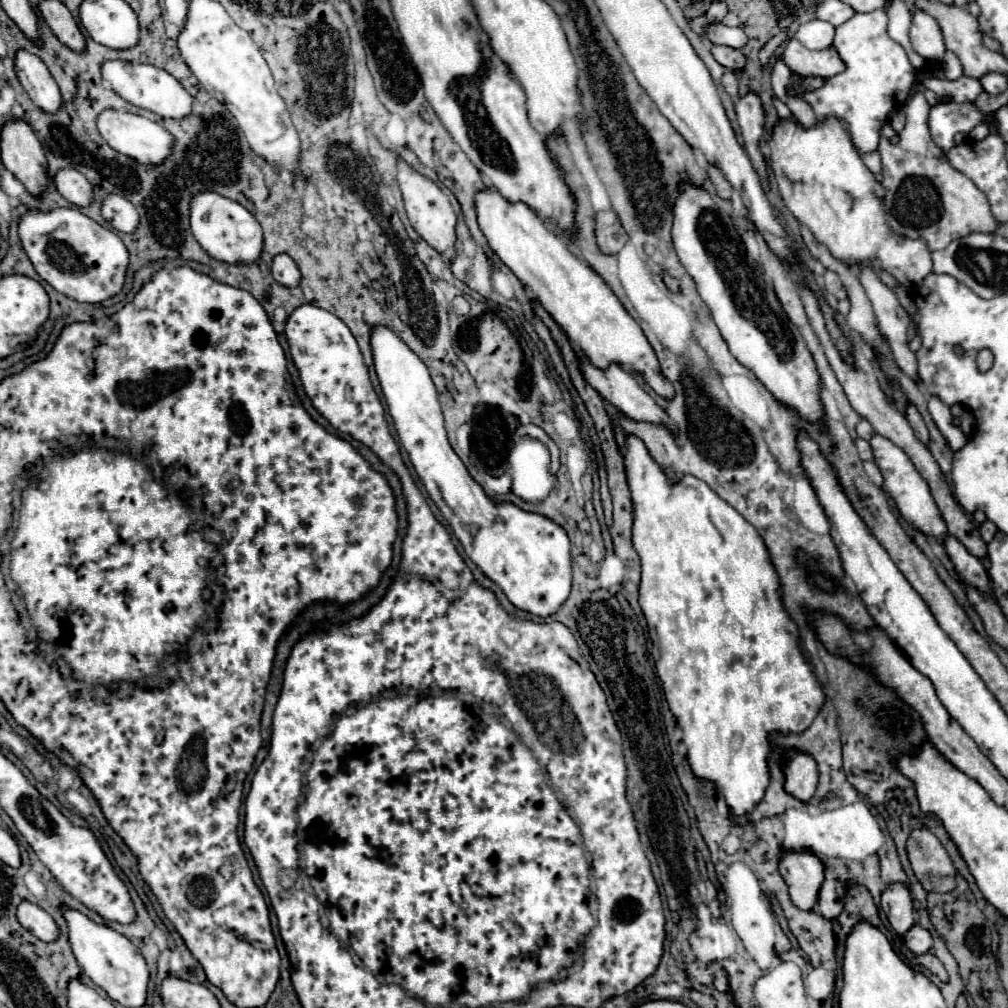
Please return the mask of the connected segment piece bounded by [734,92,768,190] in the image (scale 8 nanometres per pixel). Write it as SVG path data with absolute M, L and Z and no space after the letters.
M748 92L746 96L740 96L734 102L734 110L736 110L736 116L738 116L740 130L742 130L744 150L750 156L756 172L760 174L764 190L768 190L766 164L764 164L764 156L760 152L760 146L758 146L758 140L764 134L764 110L762 110L762 102L760 102L758 94Z

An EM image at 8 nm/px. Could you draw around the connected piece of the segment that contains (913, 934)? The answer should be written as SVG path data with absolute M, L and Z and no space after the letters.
M912 926L904 934L904 944L906 944L906 948L912 954L920 956L920 954L924 954L924 952L928 952L932 948L932 938L930 938L930 932L928 930L924 930L920 926Z

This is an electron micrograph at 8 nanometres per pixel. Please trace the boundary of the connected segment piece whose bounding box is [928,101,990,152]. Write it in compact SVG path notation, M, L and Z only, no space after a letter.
M941 101L930 108L928 126L930 126L930 134L936 146L948 152L950 146L954 146L954 136L958 132L968 134L982 120L990 120L990 114L986 116L978 112L972 102L959 104L952 101Z

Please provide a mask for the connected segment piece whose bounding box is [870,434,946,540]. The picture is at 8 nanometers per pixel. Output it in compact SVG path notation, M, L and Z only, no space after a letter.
M874 434L870 438L870 446L872 446L872 452L874 452L874 462L884 476L882 490L894 498L894 502L896 502L900 514L904 516L904 520L910 522L912 526L916 526L918 530L922 530L924 534L930 534L930 536L942 540L946 536L946 524L944 524L938 508L934 506L934 498L930 494L930 488L926 486L926 480L918 474L918 470L910 462L910 458L896 444L892 444L888 438L884 438L880 434Z

